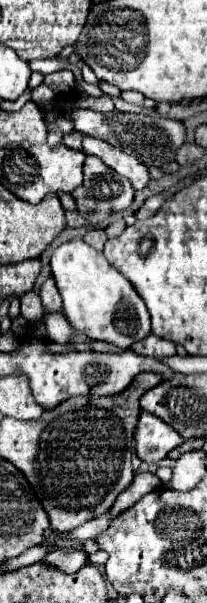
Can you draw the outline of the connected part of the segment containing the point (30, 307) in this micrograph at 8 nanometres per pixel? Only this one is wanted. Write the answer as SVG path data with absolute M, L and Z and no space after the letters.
M29 291L27 295L21 297L21 315L23 315L29 323L39 321L39 319L43 317L43 303L41 303L41 299L39 299L37 293Z

